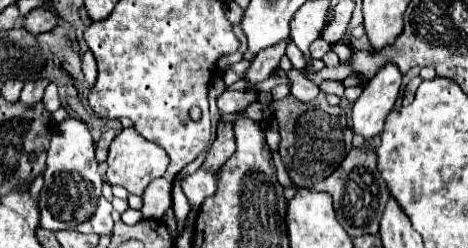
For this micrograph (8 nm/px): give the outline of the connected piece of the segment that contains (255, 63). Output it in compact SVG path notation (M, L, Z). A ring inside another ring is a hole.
M284 40L284 42L278 42L274 46L266 48L266 50L260 50L256 54L256 58L252 60L252 66L246 72L246 80L250 80L250 82L262 82L262 80L266 80L274 72L274 68L278 68L278 62L280 62L280 58L286 52L288 42L290 40Z

